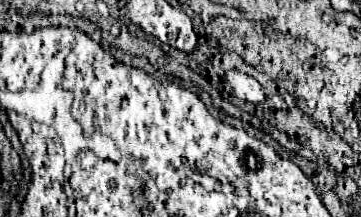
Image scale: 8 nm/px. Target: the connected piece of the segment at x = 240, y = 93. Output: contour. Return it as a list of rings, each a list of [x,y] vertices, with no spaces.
[[[229,70],[227,72],[227,82],[235,90],[235,96],[241,98],[241,100],[245,100],[245,102],[259,104],[259,102],[265,100],[259,82],[253,76],[247,76],[247,74],[239,72],[239,70]]]

